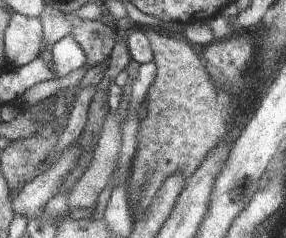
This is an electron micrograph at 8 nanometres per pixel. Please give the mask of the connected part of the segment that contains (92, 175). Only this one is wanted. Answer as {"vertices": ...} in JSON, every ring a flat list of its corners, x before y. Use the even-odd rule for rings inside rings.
{"vertices":[[110,110,89,166,69,193,69,207,84,209,95,206,98,195,107,185,110,173,116,168,120,142,121,130,117,111]]}

